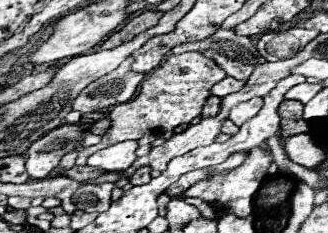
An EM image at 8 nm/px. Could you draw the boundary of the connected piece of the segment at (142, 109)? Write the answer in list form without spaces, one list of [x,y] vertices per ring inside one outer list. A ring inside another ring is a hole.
[[[181,53],[181,55],[167,55],[159,67],[155,67],[149,75],[145,75],[139,93],[123,103],[115,105],[109,111],[111,127],[103,135],[99,145],[85,147],[77,155],[77,165],[85,165],[87,157],[93,155],[95,151],[127,141],[127,139],[141,139],[147,133],[173,133],[175,127],[179,125],[189,125],[195,117],[201,115],[201,109],[209,97],[209,89],[225,79],[227,73],[211,59],[207,59],[203,53]]]

